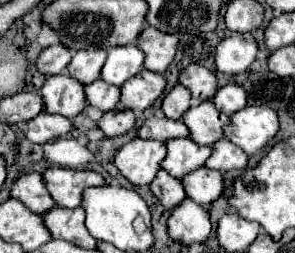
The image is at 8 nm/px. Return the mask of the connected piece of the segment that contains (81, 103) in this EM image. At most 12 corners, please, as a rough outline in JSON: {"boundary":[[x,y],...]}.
{"boundary":[[68,73],[46,77],[48,113],[70,119],[86,107],[84,85]]}

